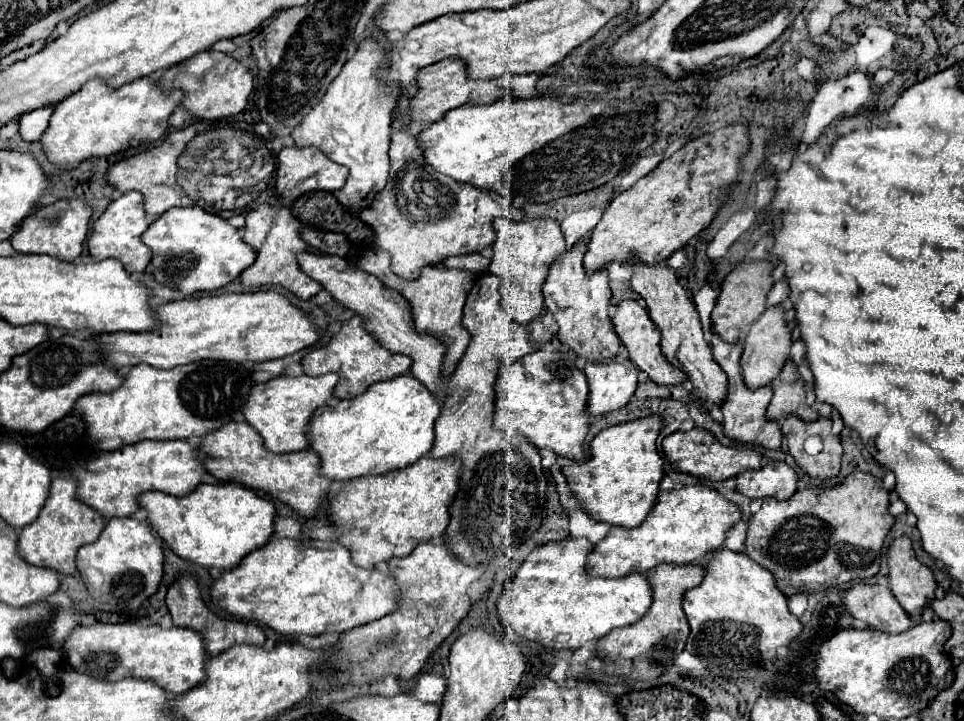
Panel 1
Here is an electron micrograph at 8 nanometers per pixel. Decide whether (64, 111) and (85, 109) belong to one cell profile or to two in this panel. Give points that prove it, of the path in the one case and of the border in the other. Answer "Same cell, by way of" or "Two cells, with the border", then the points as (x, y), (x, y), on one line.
Same cell, by way of (74, 110)

